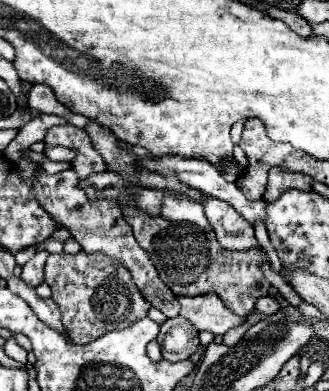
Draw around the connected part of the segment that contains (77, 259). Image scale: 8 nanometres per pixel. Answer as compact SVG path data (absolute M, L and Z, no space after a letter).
M82 252L50 254L46 262L46 284L52 288L52 300L58 304L62 324L74 344L88 344L106 332L128 328L150 310L150 304L134 286L132 274L108 256L86 256Z

